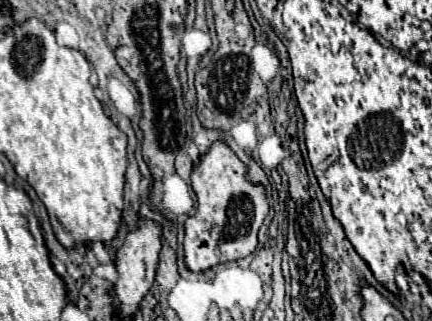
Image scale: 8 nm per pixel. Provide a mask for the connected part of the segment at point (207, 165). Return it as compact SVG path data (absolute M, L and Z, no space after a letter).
M215 142L191 174L191 188L197 196L195 212L185 220L185 266L191 272L205 272L217 264L249 256L257 248L257 232L269 204L265 188L247 182L245 164L223 144Z

